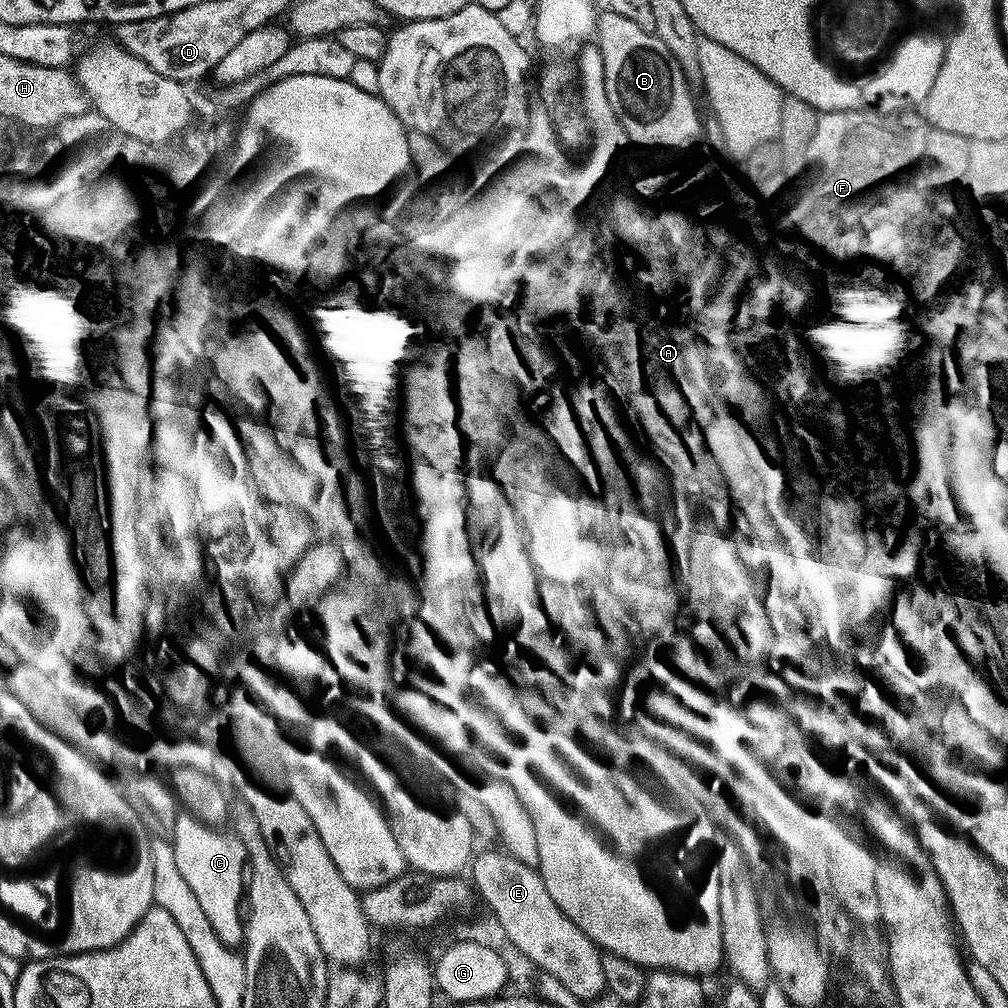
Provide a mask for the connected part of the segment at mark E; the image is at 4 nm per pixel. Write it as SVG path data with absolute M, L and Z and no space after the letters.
M503 850L497 852L477 853L470 865L470 880L473 888L476 889L482 904L489 908L490 916L502 924L506 930L510 942L518 948L532 962L543 975L558 978L570 994L574 994L580 1000L591 1002L599 992L605 991L604 975L602 974L602 962L600 961L602 952L596 944L550 898L550 890L542 882L539 871L536 868L528 868L518 858L508 855Z

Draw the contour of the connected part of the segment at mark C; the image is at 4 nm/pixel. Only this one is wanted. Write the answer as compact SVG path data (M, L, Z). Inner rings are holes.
M187 814L177 815L171 825L170 843L174 850L174 862L186 878L186 886L194 890L194 898L198 898L198 906L214 922L220 922L224 916L224 908L241 907L246 896L246 857L244 844L239 836L219 832L219 827L204 824Z

